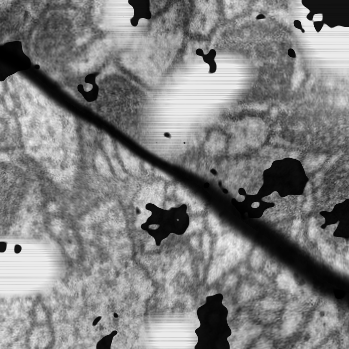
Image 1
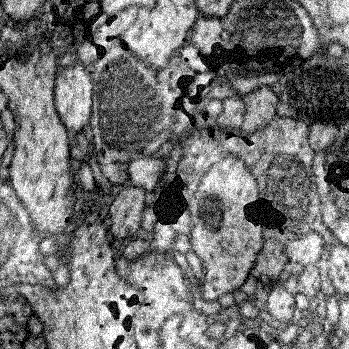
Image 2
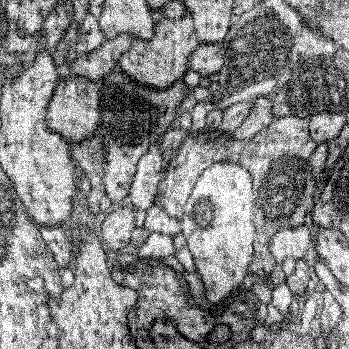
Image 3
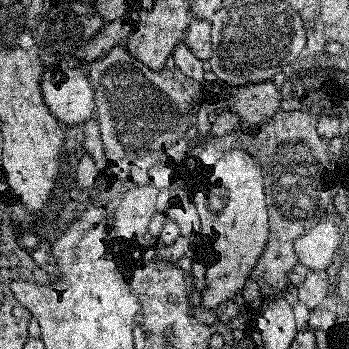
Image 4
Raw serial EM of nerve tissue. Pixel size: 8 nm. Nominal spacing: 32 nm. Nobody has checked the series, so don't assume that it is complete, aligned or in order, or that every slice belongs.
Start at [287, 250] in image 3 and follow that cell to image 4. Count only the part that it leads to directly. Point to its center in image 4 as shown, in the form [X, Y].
[318, 250]

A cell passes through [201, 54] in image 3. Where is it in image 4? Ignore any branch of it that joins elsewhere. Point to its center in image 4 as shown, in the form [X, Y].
[199, 39]

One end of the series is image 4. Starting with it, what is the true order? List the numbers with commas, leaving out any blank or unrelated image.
4, 1, 2, 3

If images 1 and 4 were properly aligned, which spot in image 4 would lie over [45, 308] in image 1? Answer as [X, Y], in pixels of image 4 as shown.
[41, 326]

